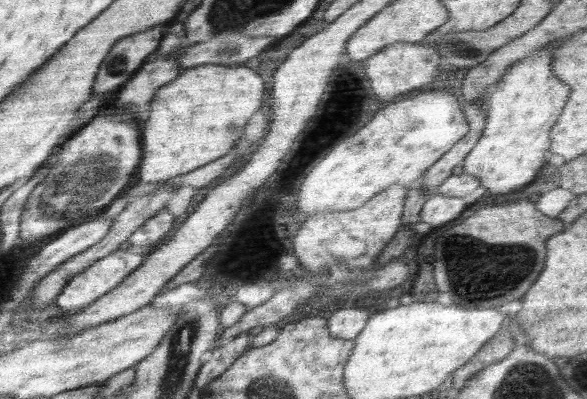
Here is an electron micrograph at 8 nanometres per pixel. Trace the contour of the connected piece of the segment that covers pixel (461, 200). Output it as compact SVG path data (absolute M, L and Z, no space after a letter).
M432 193L421 210L420 223L439 227L447 221L453 221L457 215L461 215L463 209L467 209L477 199L481 199L477 193L471 193L465 197L447 197L439 193Z

